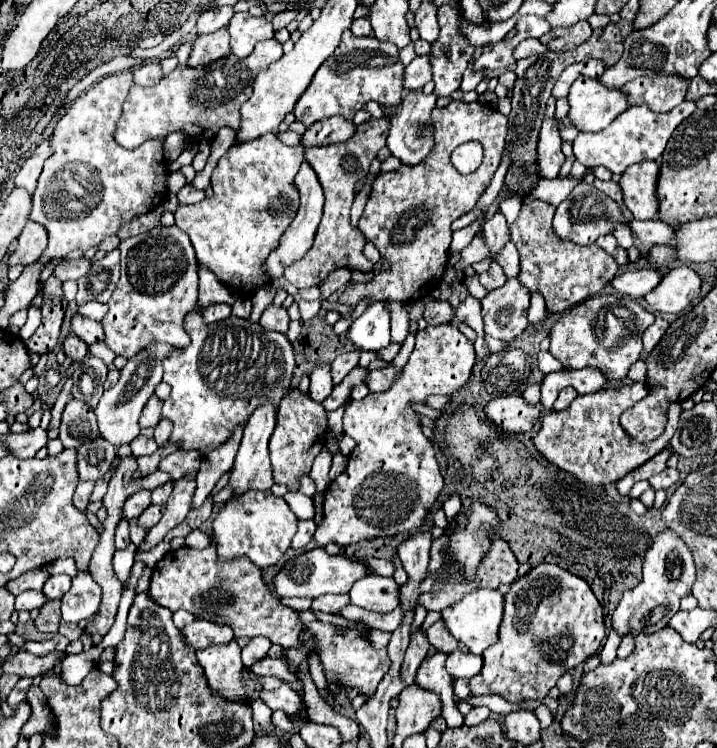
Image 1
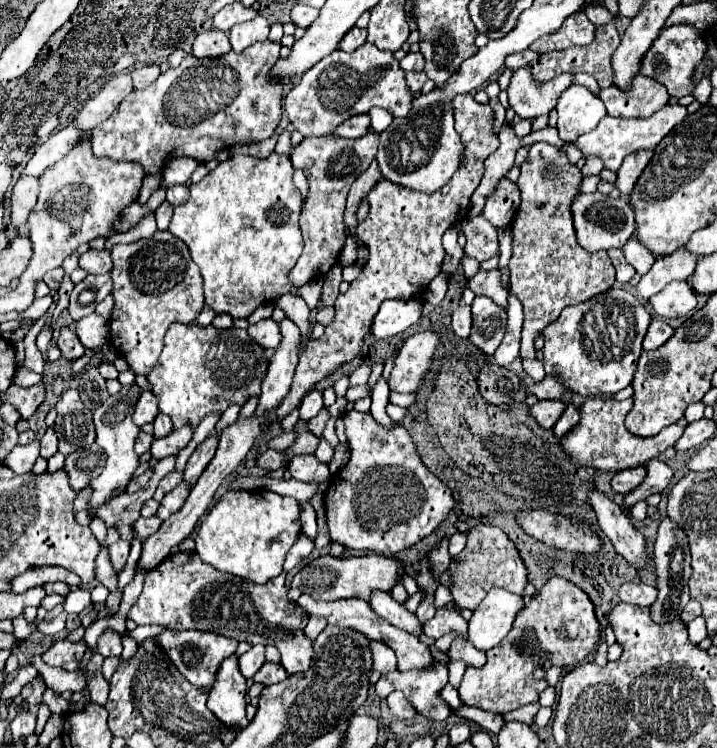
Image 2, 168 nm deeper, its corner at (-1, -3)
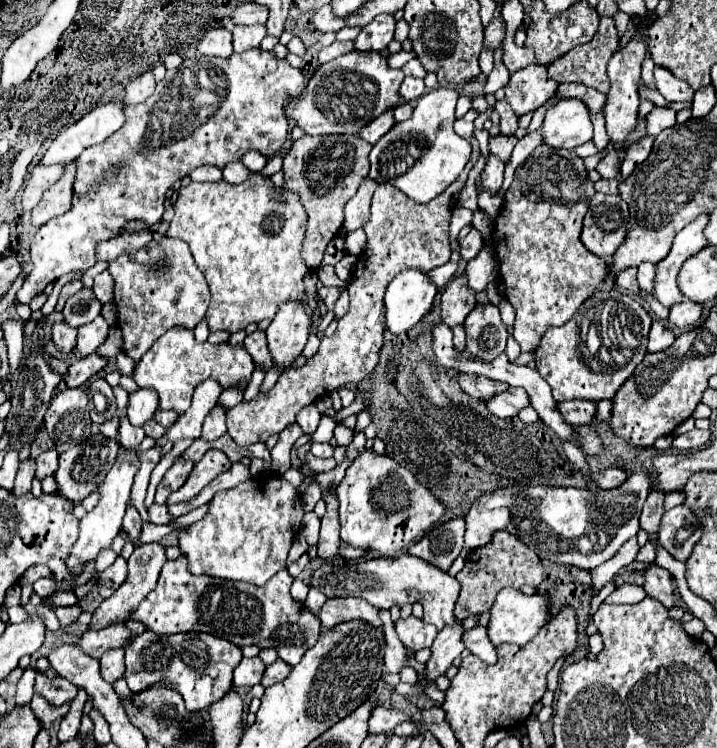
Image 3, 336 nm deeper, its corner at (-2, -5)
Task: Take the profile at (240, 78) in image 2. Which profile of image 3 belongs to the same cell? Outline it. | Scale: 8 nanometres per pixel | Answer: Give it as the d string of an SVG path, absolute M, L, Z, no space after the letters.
M258 48L246 50L242 54L232 54L230 58L210 58L210 66L222 72L226 86L222 92L196 90L196 68L180 66L178 70L168 70L166 78L156 84L156 92L142 104L126 106L126 124L114 132L106 142L86 148L76 160L76 180L74 180L74 198L72 208L58 218L52 218L36 232L30 244L30 262L32 272L26 274L22 288L16 292L18 304L30 304L30 300L40 294L50 282L72 270L88 270L96 264L96 246L102 240L112 240L126 230L128 222L144 222L152 226L160 222L164 214L166 192L174 182L186 178L194 168L210 164L224 168L228 162L242 160L250 150L256 150L264 156L276 154L288 136L286 104L298 98L306 84L302 70L292 68L286 60L278 60L274 52L260 52Z

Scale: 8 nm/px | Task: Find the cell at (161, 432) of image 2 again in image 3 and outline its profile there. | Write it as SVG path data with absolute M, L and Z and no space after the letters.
M156 410L154 418L156 418L156 422L160 422L164 428L168 428L168 426L172 426L172 424L176 422L178 414L176 414L176 410Z

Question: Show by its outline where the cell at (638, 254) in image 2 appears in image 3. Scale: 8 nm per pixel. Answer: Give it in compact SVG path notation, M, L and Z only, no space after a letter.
M644 262L642 266L638 266L638 282L644 294L654 296L654 276L656 276L656 266L650 262Z

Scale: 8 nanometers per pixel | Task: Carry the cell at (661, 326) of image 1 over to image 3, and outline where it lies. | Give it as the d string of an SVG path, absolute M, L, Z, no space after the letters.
M654 320L652 322L652 330L650 330L650 336L648 336L648 352L660 352L660 350L666 350L672 342L674 342L674 332L664 326L662 322Z

